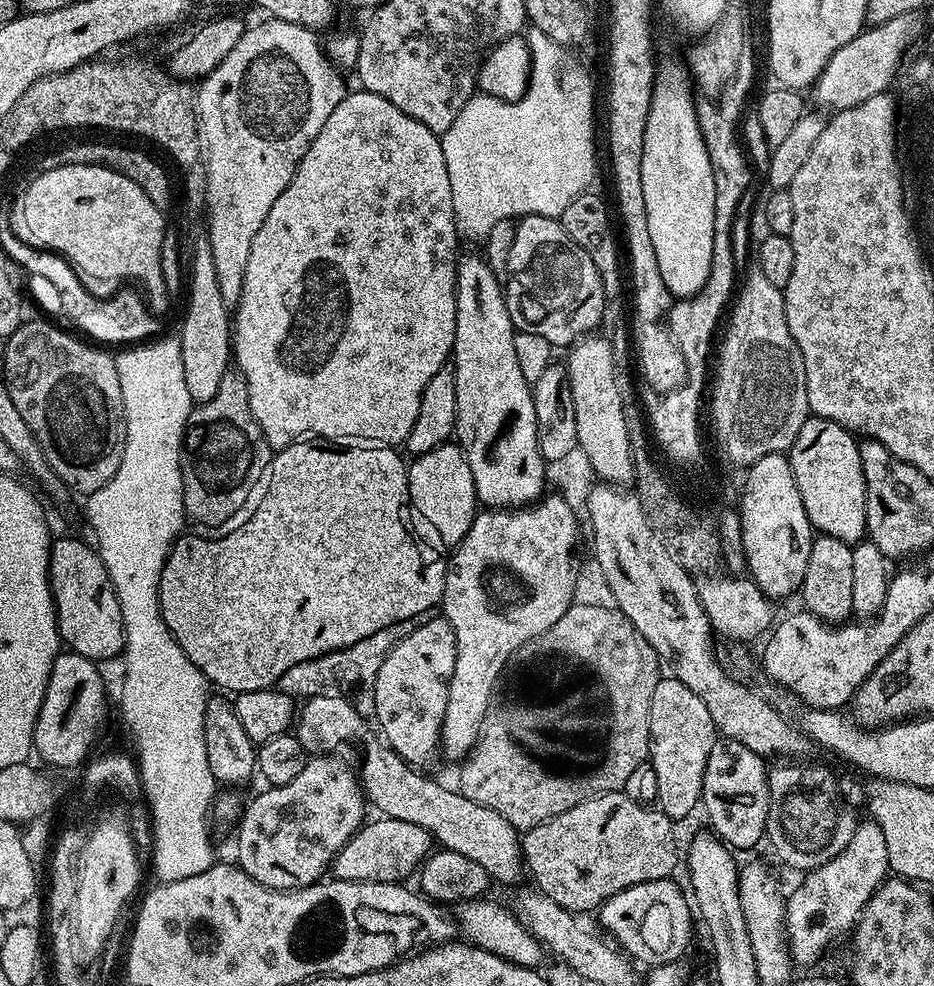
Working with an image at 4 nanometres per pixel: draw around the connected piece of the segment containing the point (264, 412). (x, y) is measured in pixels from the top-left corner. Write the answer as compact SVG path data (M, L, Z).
M349 91L344 99L338 102L338 106L330 114L330 118L326 118L322 130L314 138L314 142L310 142L306 154L298 162L298 166L294 170L294 178L290 178L290 186L286 186L286 190L282 190L282 194L278 194L278 202L274 202L274 206L270 206L270 214L266 214L262 226L254 234L254 240L250 246L250 256L244 270L244 281L241 282L240 286L240 298L235 301L234 315L230 320L232 356L235 367L243 377L245 388L248 391L248 410L258 422L269 448L273 450L287 448L289 444L297 443L301 438L307 437L304 436L307 432L313 432L316 435L313 437L323 438L328 442L375 442L380 446L403 445L414 426L414 418L418 418L418 406L422 402L422 390L426 390L426 382L430 382L430 378L434 378L434 374L438 374L438 370L446 367L452 355L454 326L456 325L456 261L458 259L456 244L458 245L458 237L454 222L454 202L450 194L450 174L446 170L446 158L442 154L441 137L437 133L431 132L426 126L422 126L422 122L402 114L402 110L398 110L398 106L386 102L386 98L373 92L355 91Z

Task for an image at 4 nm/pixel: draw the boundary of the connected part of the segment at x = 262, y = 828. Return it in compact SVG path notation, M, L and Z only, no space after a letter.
M311 757L293 781L267 787L243 809L235 859L260 885L292 891L317 883L327 873L332 857L363 827L366 801L359 777L338 757Z

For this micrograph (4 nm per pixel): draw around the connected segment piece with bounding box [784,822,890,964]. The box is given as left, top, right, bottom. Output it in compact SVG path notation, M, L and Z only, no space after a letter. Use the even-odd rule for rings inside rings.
M861 823L856 829L854 838L830 862L813 868L811 872L803 877L804 881L786 896L786 907L784 909L784 928L788 931L788 951L791 952L793 961L804 964L812 964L828 948L831 940L836 940L844 931L855 925L860 919L861 912L868 905L868 900L876 893L876 889L884 883L889 875L888 855L886 854L886 838L882 830L874 823Z

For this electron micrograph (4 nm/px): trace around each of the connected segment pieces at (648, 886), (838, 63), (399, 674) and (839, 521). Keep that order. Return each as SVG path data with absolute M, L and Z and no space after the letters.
M669 878L642 882L614 894L599 905L601 926L629 957L635 958L643 952L649 952L656 962L676 962L683 957L680 955L692 940L694 908L685 889L683 892L674 881Z
M912 14L890 18L890 22L869 27L846 42L846 46L842 46L842 50L830 58L816 80L814 93L816 92L817 102L824 108L839 110L858 106L866 102L866 98L874 98L879 92L885 91L889 87L887 84L892 84L897 79L904 51L916 40L916 19Z
M443 618L427 620L417 623L416 629L409 636L393 644L382 666L378 666L376 679L370 685L372 708L376 711L376 724L384 735L383 743L396 752L409 766L430 763L432 755L440 748L440 727L446 714L450 678L454 674L454 658L456 657L454 630L450 622Z
M812 416L798 430L798 438L794 438L786 455L813 529L851 545L865 539L866 478L857 437L834 422Z

